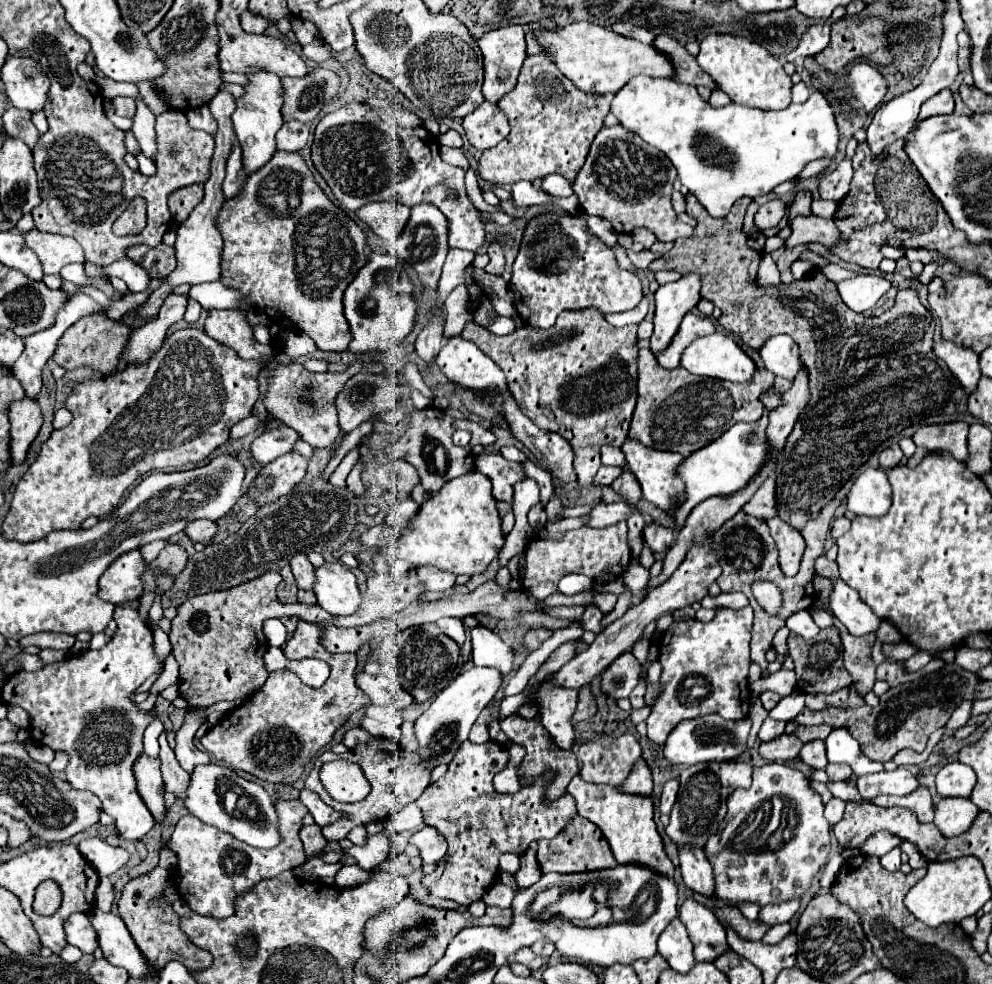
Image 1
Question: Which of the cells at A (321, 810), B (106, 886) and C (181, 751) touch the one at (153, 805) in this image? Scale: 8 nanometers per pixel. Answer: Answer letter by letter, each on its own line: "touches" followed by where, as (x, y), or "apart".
A: apart
B: apart
C: apart

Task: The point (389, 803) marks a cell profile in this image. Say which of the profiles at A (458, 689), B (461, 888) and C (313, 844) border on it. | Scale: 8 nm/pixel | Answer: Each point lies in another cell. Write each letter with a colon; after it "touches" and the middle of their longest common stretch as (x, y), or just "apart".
A: touches (425, 761)
B: touches (423, 792)
C: touches (323, 834)

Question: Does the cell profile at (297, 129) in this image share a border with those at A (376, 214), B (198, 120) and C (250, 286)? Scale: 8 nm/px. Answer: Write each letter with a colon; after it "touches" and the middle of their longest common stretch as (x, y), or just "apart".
A: apart
B: apart
C: touches (287, 151)

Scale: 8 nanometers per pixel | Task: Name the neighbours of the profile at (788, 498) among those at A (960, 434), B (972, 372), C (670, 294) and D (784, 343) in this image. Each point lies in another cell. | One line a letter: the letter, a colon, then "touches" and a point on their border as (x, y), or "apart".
A: touches (938, 423)
B: touches (948, 367)
C: touches (700, 278)
D: touches (793, 341)

